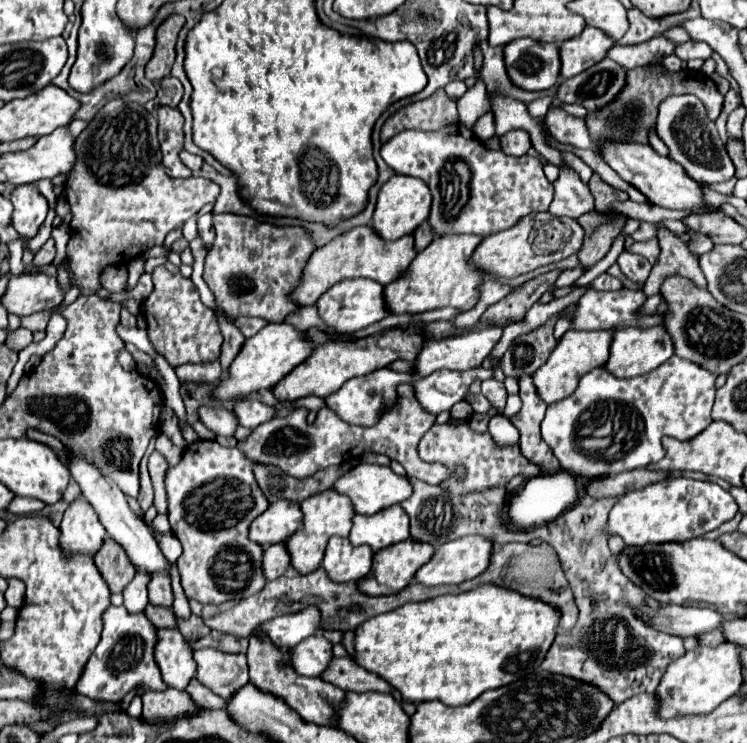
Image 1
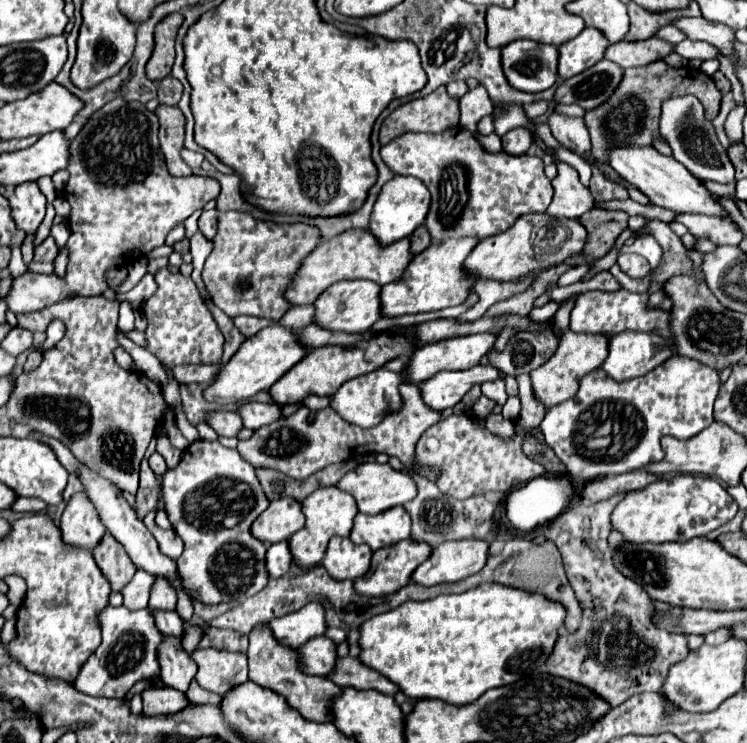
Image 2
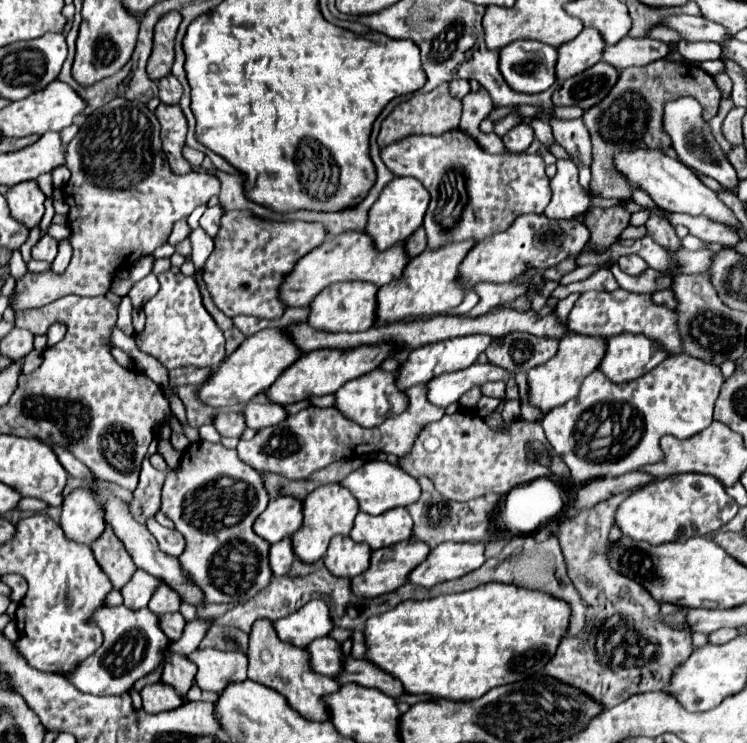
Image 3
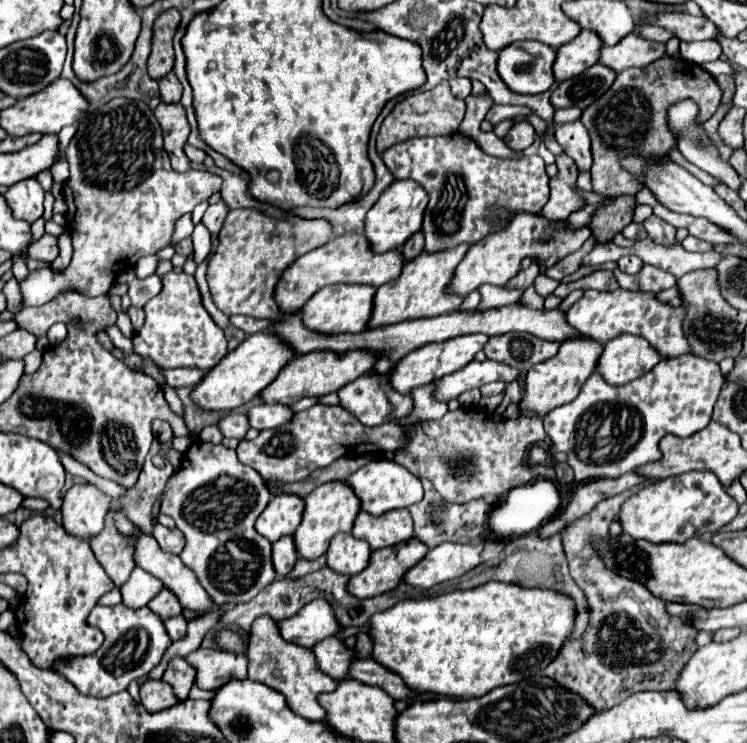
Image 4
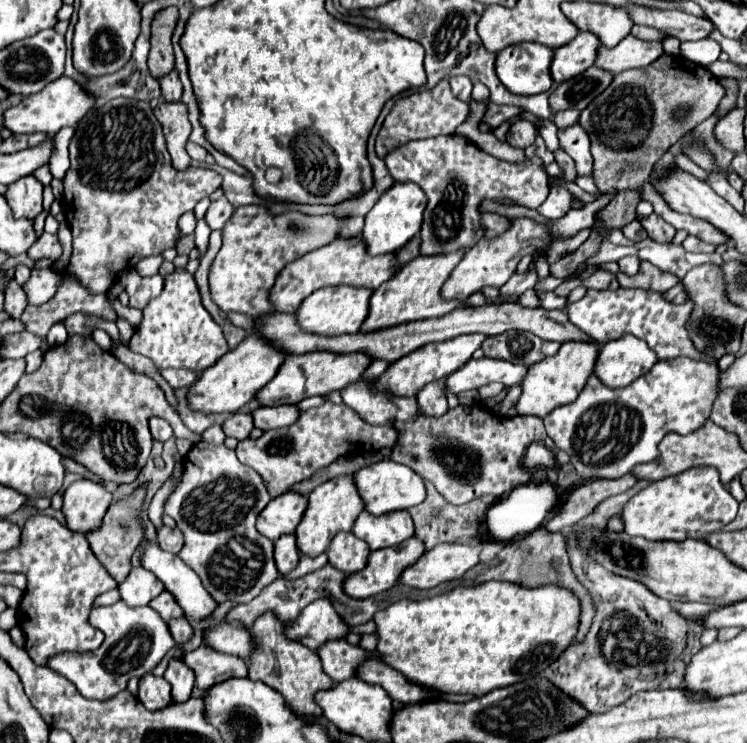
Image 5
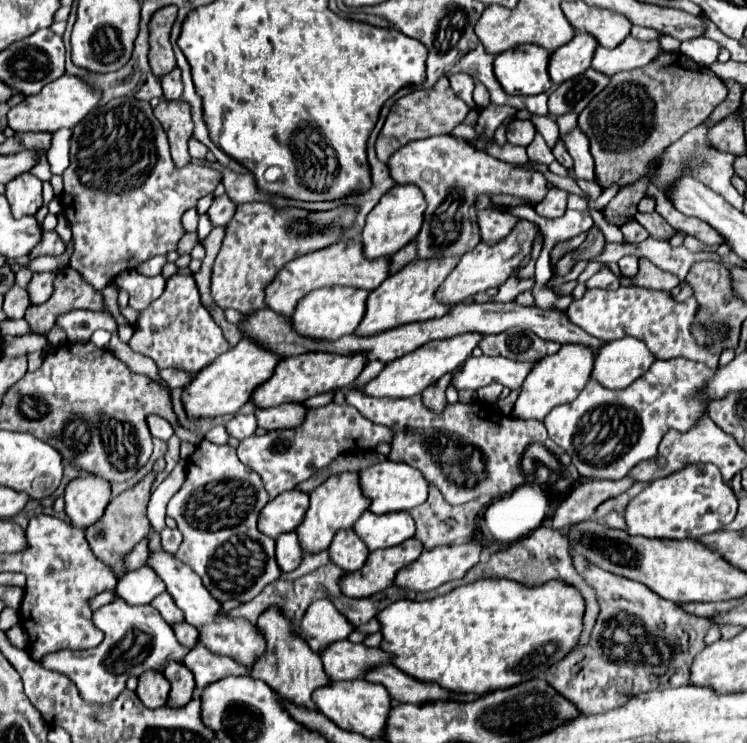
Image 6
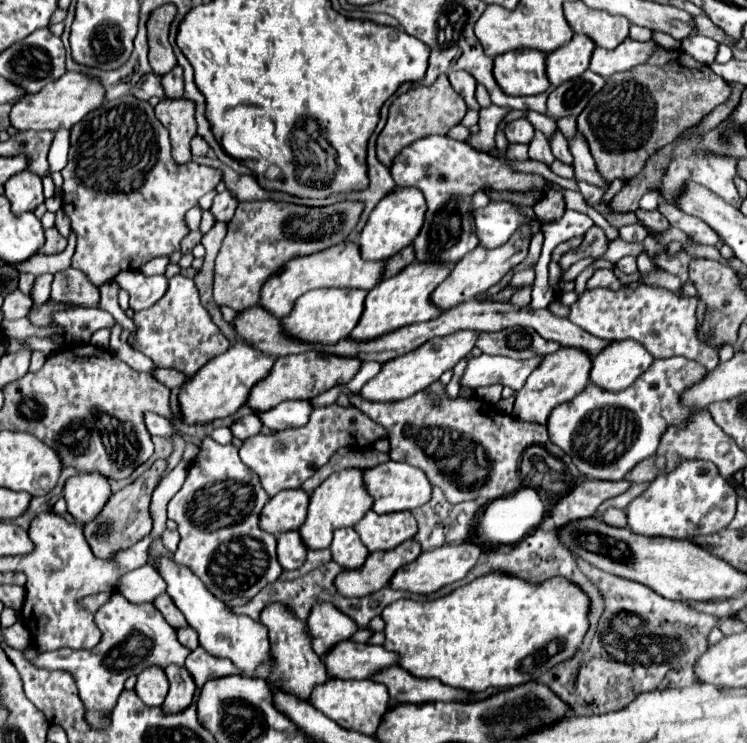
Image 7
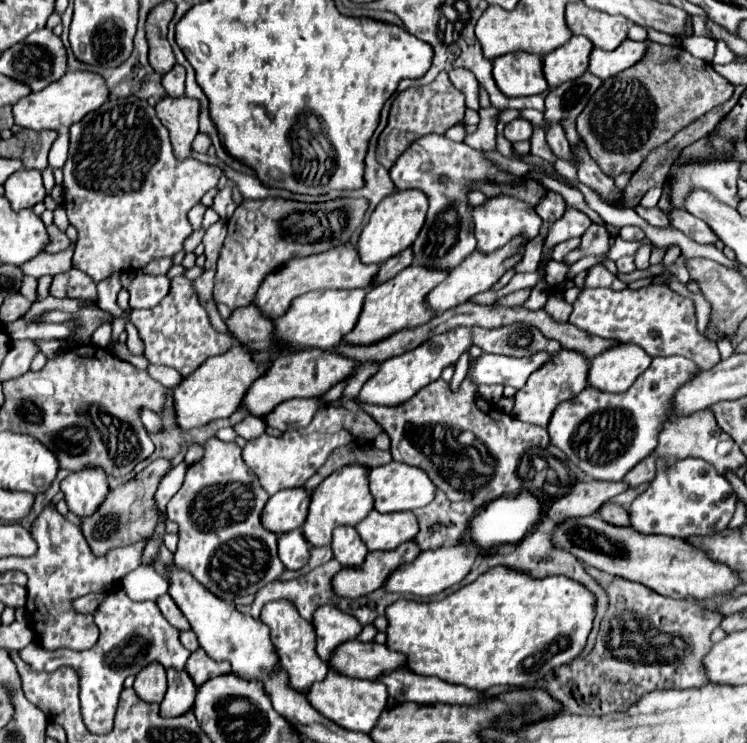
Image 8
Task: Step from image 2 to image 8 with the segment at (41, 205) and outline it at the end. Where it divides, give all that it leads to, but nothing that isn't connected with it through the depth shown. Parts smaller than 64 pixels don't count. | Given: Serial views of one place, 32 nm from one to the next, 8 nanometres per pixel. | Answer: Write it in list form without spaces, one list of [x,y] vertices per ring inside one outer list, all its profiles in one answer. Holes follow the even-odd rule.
[[[22,170],[22,172],[12,174],[6,180],[4,188],[6,188],[4,196],[10,200],[14,212],[32,208],[34,204],[42,202],[46,196],[44,186],[42,186],[42,176],[32,170]]]

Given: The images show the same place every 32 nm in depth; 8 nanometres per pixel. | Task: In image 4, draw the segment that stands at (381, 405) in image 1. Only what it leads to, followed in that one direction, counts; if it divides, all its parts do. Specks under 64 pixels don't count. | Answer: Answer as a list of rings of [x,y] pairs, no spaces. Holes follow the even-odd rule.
[[[378,372],[364,374],[352,380],[352,384],[348,382],[340,388],[338,398],[344,410],[368,426],[399,420],[412,410],[412,398],[396,392],[388,382],[388,375]]]

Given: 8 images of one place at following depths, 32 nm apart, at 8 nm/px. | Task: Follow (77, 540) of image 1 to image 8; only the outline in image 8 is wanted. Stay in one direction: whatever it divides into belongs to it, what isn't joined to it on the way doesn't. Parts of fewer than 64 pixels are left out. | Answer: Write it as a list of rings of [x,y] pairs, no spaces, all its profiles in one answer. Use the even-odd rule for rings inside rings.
[[[90,468],[70,474],[62,482],[62,492],[70,512],[78,518],[88,518],[100,508],[110,488],[106,482],[106,474],[100,472],[100,468]]]

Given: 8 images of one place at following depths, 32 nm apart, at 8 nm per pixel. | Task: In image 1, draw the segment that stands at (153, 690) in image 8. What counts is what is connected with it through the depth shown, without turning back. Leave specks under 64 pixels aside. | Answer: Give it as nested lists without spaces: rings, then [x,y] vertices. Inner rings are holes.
[[[168,688],[164,692],[146,692],[142,696],[144,712],[142,720],[148,724],[174,724],[178,720],[198,714],[198,704],[190,698],[188,692]]]

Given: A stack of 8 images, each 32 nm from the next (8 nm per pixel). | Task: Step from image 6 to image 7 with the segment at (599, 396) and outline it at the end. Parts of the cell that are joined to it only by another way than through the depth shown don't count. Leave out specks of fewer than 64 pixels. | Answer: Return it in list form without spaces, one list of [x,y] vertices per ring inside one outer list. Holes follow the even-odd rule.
[[[668,358],[668,360],[654,360],[652,366],[636,378],[636,382],[620,392],[608,392],[590,382],[572,402],[556,406],[548,420],[546,428],[550,434],[550,440],[560,446],[574,462],[574,466],[588,478],[596,480],[622,480],[638,462],[650,458],[656,454],[660,436],[670,428],[684,428],[692,416],[698,412],[698,408],[690,408],[682,404],[682,394],[698,384],[708,370],[702,364],[696,364],[694,360],[684,360],[684,358]]]

